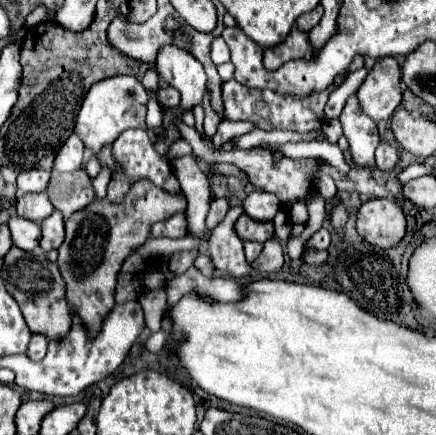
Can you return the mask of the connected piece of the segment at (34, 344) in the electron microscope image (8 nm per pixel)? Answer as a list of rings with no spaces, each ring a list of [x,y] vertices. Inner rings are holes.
[[[35,334],[35,336],[31,338],[31,342],[29,342],[27,356],[29,356],[31,360],[43,360],[43,358],[45,358],[45,352],[47,352],[47,338]]]

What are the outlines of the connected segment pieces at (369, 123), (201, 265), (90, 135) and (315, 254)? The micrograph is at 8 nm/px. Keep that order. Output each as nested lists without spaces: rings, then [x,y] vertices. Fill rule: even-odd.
[[[353,94],[347,100],[339,120],[343,126],[343,134],[349,140],[349,148],[351,148],[355,164],[369,166],[369,168],[375,166],[373,154],[379,144],[379,134],[377,134],[375,122],[365,112],[361,112],[357,94]]]
[[[205,252],[199,254],[199,258],[195,260],[195,266],[197,266],[205,276],[213,276],[213,274],[215,274],[215,268],[213,268],[213,264],[211,264],[211,260],[209,260],[209,256],[207,256]]]
[[[121,74],[109,80],[101,80],[91,86],[81,104],[81,110],[75,120],[75,134],[81,138],[85,148],[97,156],[97,152],[101,152],[101,148],[111,146],[121,132],[129,128],[147,128],[145,124],[147,100],[149,96],[135,76]]]
[[[327,250],[305,252],[303,260],[305,260],[307,264],[311,264],[311,266],[319,266],[319,264],[323,264],[323,262],[327,260]]]

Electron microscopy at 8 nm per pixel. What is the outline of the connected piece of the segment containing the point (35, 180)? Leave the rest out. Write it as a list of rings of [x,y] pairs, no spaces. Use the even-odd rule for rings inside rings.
[[[41,168],[23,170],[17,176],[17,188],[19,192],[43,192],[49,184],[49,178],[51,178],[51,172]]]

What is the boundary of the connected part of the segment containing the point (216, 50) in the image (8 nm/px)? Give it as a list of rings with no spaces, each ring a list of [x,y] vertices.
[[[222,36],[216,37],[212,42],[210,56],[212,61],[229,62],[229,48],[223,40]]]

